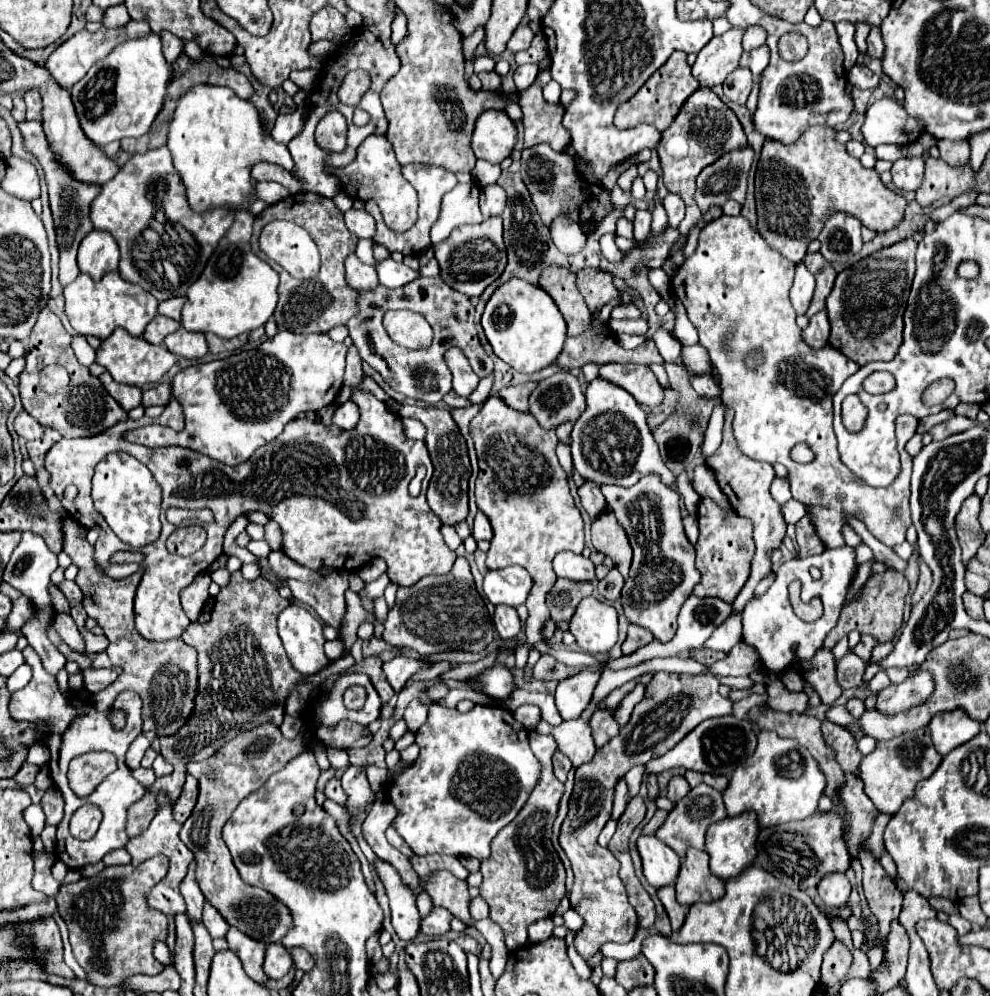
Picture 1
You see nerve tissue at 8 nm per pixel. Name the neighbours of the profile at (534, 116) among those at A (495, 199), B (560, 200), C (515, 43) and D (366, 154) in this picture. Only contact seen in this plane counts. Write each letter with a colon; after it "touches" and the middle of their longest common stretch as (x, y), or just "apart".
A: apart
B: touches (545, 143)
C: apart
D: apart

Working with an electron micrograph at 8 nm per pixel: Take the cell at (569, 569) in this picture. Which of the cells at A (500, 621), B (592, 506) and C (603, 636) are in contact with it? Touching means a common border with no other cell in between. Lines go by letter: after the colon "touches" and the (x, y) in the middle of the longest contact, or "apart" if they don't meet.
A: apart
B: apart
C: apart

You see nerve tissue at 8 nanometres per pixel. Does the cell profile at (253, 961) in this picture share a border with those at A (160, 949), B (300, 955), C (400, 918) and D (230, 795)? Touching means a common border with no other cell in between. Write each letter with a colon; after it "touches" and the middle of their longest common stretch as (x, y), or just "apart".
A: apart
B: apart
C: apart
D: touches (247, 934)

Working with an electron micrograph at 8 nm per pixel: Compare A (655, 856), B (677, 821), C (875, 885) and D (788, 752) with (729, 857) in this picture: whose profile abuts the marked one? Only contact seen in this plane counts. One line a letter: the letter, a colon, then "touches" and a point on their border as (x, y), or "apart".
A: apart
B: touches (708, 827)
C: apart
D: touches (744, 812)

